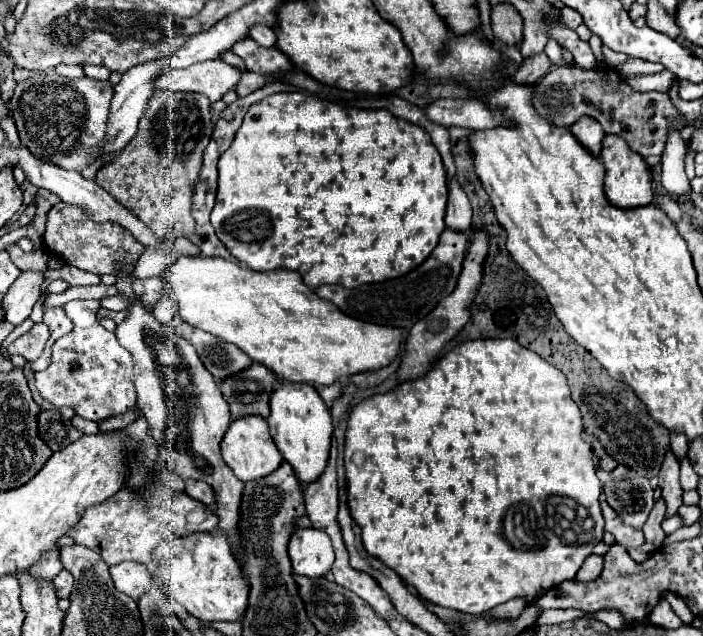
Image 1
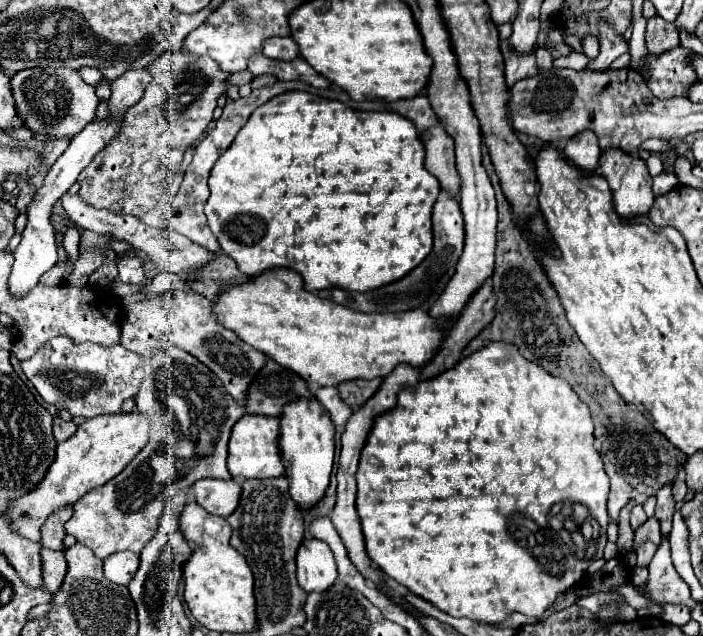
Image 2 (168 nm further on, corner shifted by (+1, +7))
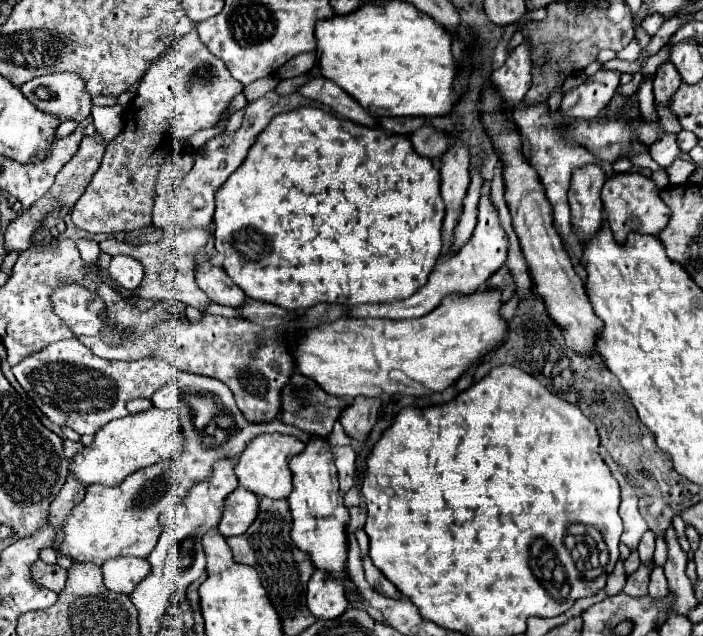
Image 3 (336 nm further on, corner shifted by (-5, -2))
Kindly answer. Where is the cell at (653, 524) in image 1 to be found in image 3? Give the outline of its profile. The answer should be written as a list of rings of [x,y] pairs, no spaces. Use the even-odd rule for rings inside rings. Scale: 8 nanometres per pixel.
[[[642,562],[638,566],[638,570],[626,578],[624,592],[628,596],[644,596],[644,594],[648,594],[648,576],[650,576],[652,568],[654,568],[654,562],[652,564]]]

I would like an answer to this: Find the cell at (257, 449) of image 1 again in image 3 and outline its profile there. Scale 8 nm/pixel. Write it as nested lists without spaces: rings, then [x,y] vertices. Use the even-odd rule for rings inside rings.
[[[258,434],[256,438],[252,438],[244,452],[240,454],[236,466],[234,466],[234,474],[238,478],[238,484],[248,488],[250,492],[254,492],[256,496],[268,496],[268,498],[288,498],[290,490],[292,490],[292,472],[288,468],[288,462],[292,456],[296,456],[298,452],[302,452],[304,442],[298,440],[296,436],[288,436],[288,434]]]

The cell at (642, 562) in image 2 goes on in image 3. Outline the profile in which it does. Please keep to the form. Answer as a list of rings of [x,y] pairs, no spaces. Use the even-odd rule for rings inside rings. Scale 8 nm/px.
[[[656,566],[650,574],[650,586],[648,586],[648,592],[652,596],[662,596],[664,592],[668,592],[668,584],[666,584],[666,576],[664,576],[664,570],[660,566]]]

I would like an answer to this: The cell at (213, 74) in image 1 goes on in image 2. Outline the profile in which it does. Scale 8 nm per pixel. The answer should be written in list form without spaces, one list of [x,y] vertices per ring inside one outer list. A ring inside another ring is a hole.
[[[132,69],[110,83],[112,97],[108,101],[108,115],[124,115],[144,93],[152,75],[148,69]]]

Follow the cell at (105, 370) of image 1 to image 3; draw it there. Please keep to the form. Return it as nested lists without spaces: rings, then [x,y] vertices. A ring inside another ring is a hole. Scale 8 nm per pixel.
[[[76,338],[46,346],[12,368],[16,380],[36,406],[58,426],[70,426],[78,434],[94,434],[110,420],[126,416],[126,402],[150,398],[170,378],[170,366],[156,358],[132,362],[108,362],[92,354]]]

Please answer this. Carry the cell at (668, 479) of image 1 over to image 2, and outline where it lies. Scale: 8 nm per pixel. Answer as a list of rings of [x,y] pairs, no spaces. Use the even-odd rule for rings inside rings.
[[[670,485],[662,487],[662,491],[658,491],[656,499],[658,499],[656,517],[658,517],[658,523],[660,523],[660,531],[662,531],[662,537],[668,537],[670,529],[672,529],[672,513],[674,513],[672,487]]]

